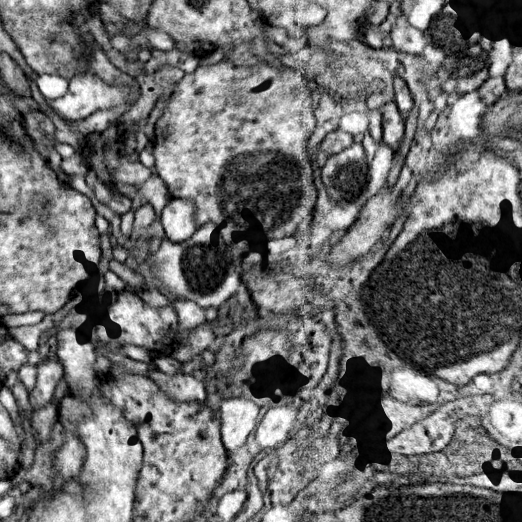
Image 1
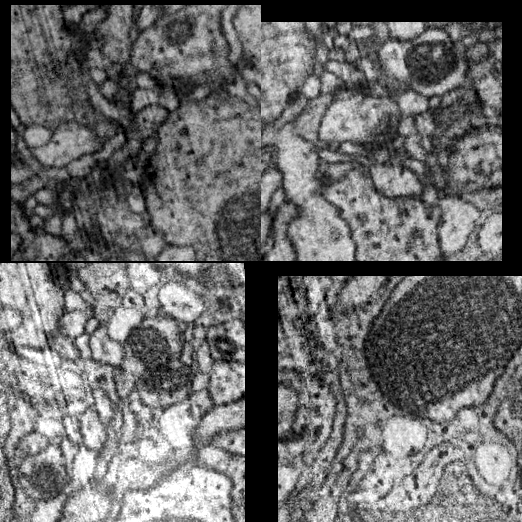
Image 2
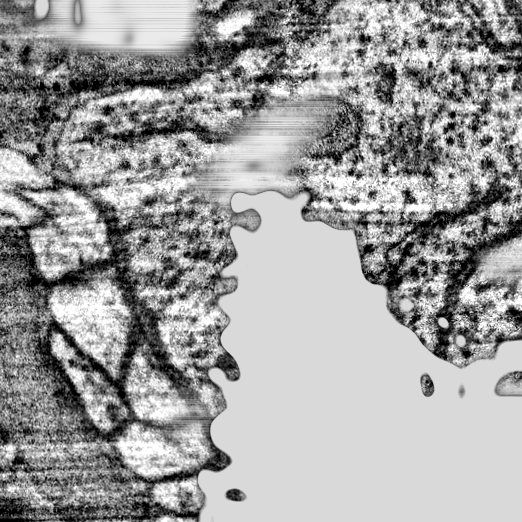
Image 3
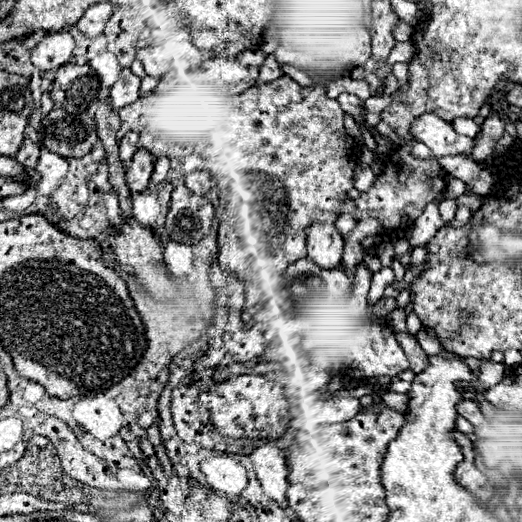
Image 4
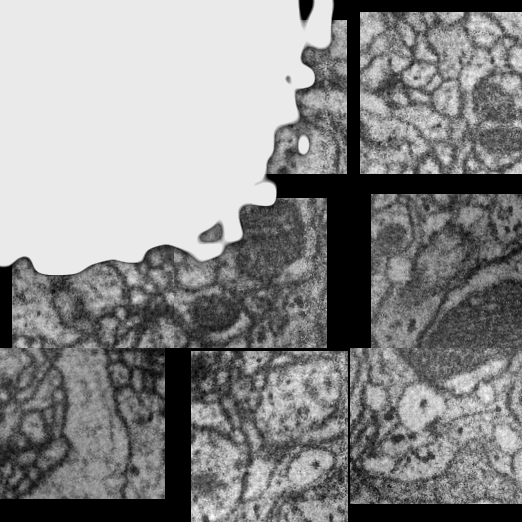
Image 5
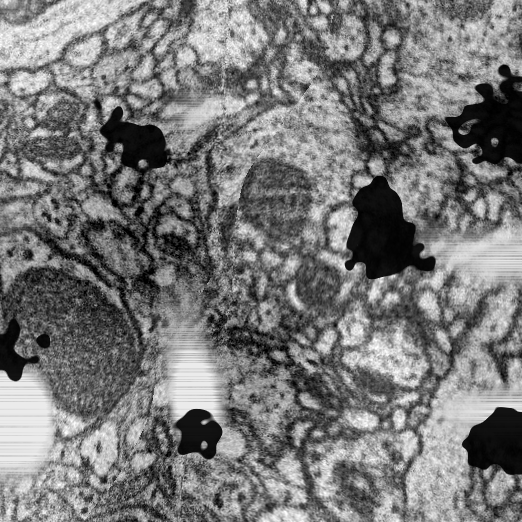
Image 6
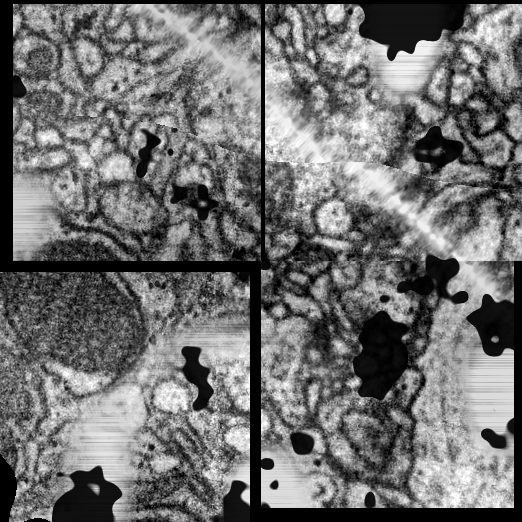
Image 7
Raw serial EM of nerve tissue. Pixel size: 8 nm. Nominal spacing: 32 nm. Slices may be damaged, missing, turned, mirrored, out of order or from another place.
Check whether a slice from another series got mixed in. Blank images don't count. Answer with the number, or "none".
3

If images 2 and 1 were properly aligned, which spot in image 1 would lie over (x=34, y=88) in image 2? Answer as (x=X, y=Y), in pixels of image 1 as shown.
(x=44, y=37)

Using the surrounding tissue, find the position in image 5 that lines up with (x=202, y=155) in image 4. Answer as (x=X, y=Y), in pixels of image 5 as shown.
(x=370, y=166)

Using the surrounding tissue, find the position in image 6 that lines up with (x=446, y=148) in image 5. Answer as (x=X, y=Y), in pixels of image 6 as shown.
(x=109, y=158)

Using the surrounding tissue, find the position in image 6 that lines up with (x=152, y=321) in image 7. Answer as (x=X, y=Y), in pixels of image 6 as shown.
(x=146, y=354)

